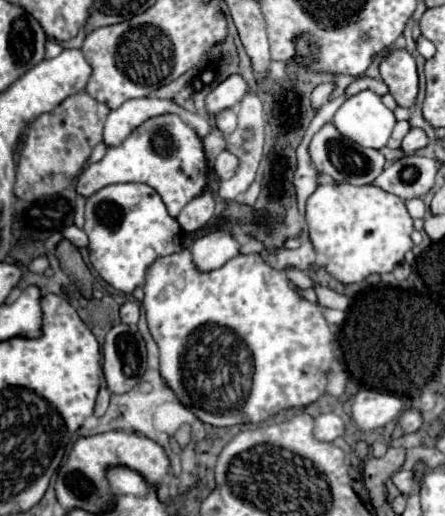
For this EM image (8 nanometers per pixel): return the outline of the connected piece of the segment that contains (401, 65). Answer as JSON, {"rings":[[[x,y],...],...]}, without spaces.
{"rings":[[[405,49],[389,51],[389,55],[379,65],[379,73],[399,107],[407,109],[415,103],[419,91],[417,67],[415,59]]]}

